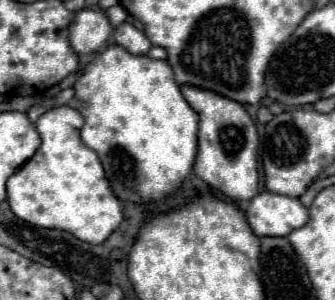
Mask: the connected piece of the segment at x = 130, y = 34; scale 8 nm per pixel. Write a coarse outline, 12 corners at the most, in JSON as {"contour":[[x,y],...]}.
{"contour":[[129,23],[113,31],[113,41],[133,55],[151,49],[143,31]]}

